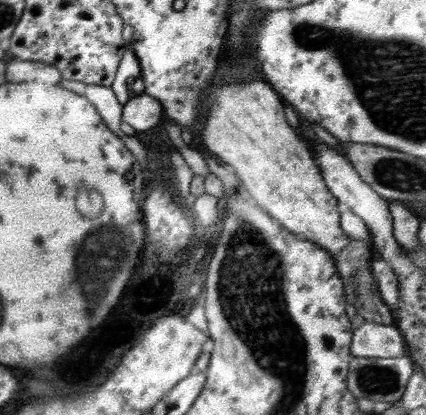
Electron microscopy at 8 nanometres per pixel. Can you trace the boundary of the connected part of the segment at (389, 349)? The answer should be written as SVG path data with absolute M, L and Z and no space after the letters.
M364 322L354 330L350 354L361 358L395 358L407 354L406 342L395 324L384 326L373 322Z

